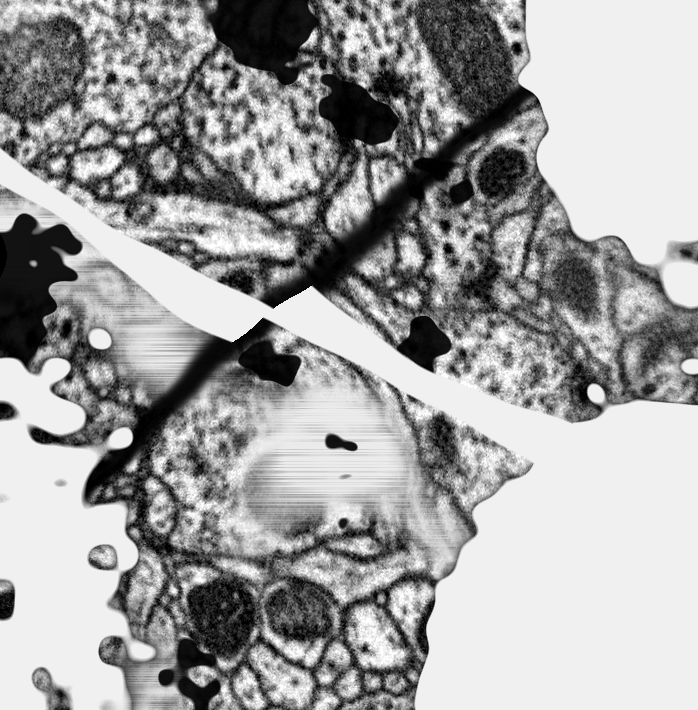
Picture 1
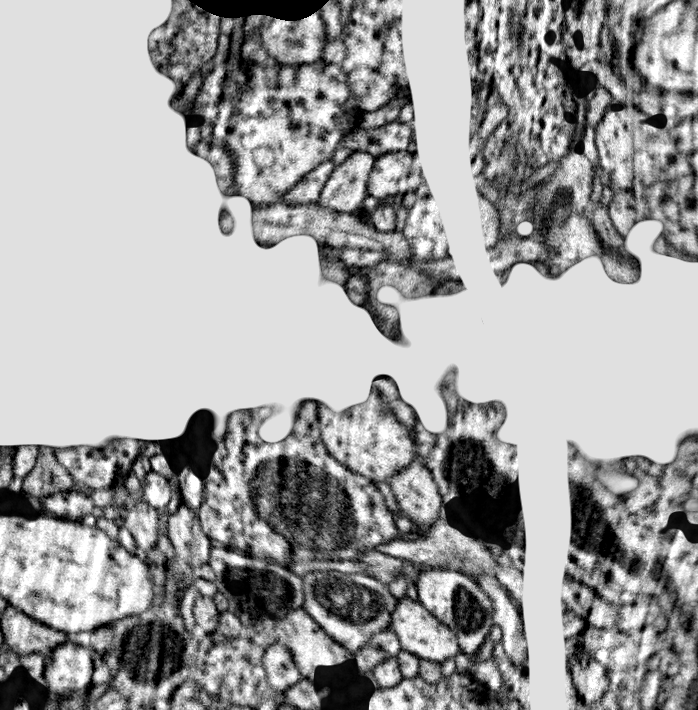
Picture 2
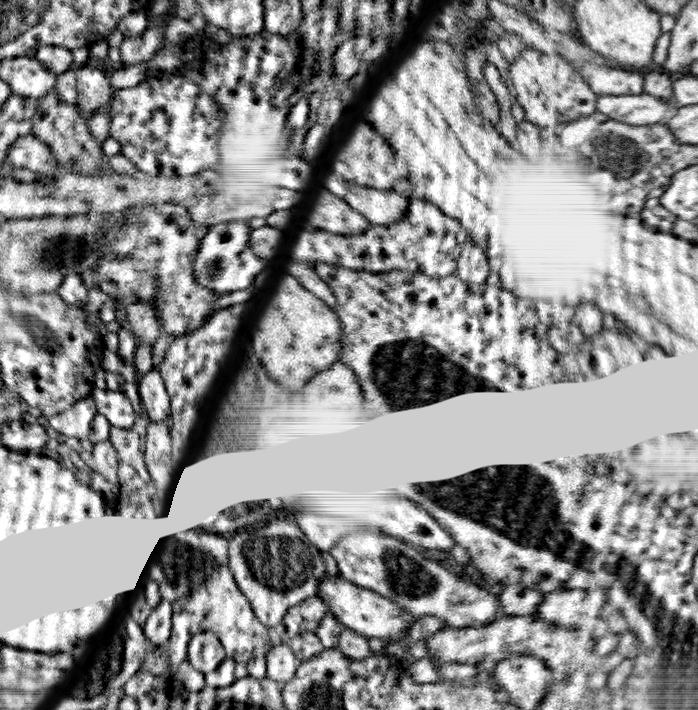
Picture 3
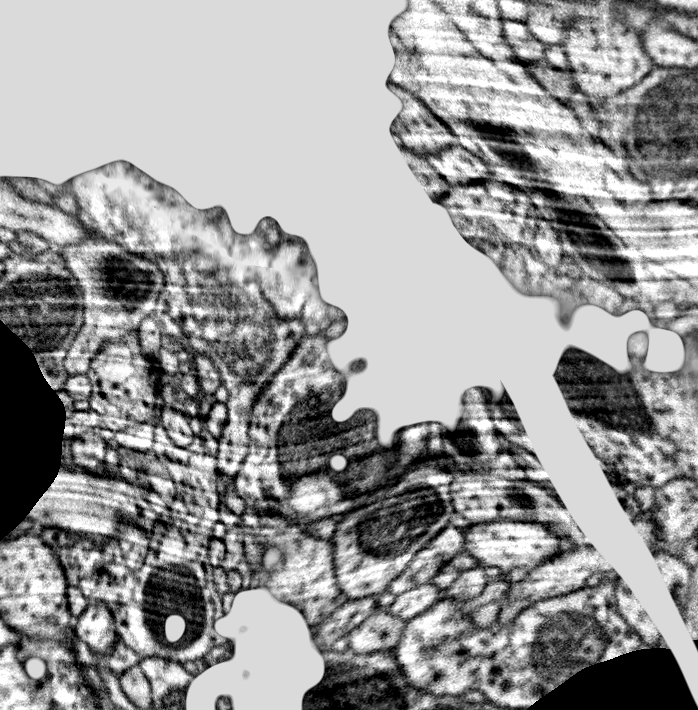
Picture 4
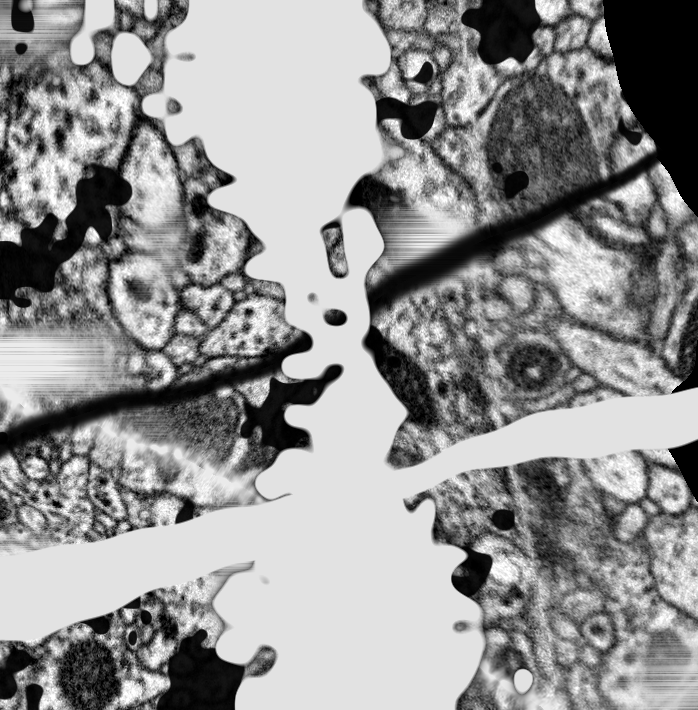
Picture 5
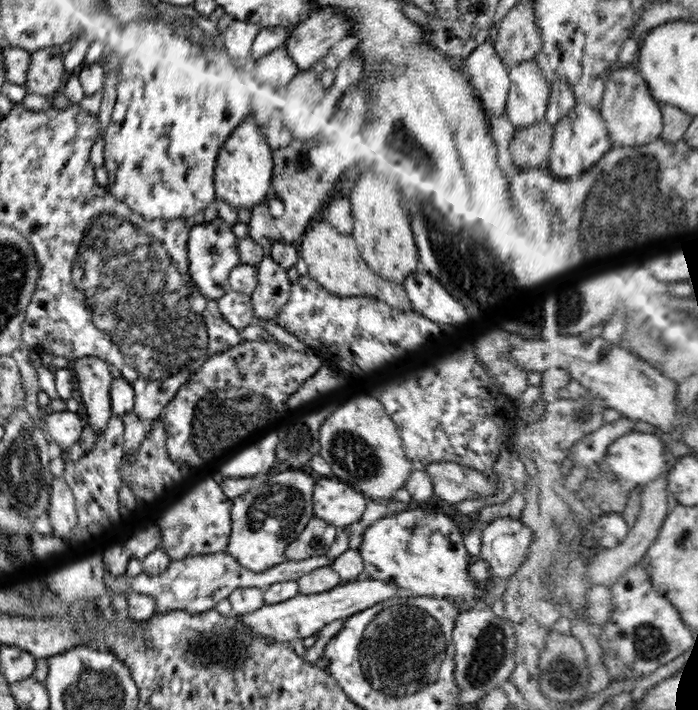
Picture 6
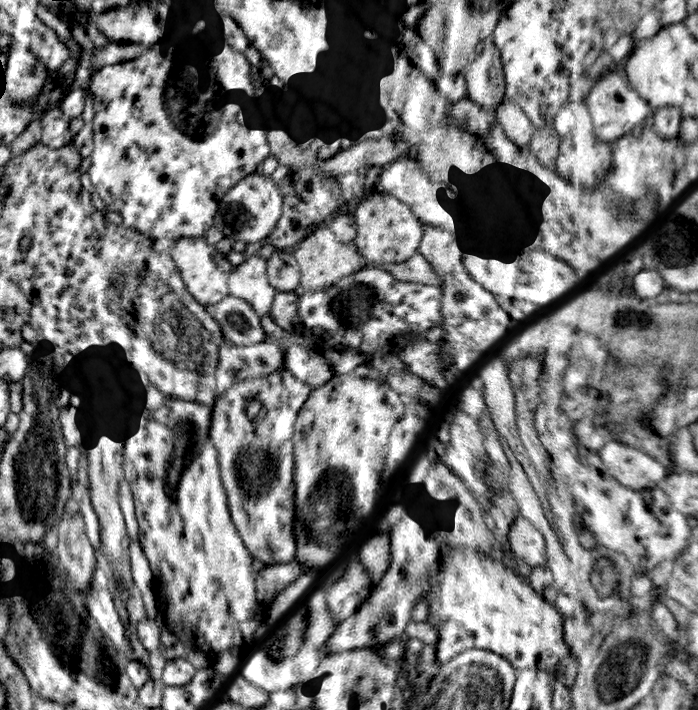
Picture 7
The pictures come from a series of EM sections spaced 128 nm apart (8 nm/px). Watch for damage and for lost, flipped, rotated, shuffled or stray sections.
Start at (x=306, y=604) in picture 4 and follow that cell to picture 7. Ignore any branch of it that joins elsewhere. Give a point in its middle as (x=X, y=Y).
(x=202, y=583)

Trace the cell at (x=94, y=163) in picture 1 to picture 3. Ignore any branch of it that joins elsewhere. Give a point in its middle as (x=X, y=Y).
(x=28, y=77)

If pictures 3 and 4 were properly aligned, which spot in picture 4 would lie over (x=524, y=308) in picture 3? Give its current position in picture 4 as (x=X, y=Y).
(x=606, y=290)

